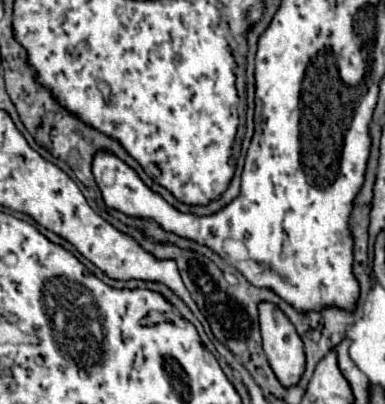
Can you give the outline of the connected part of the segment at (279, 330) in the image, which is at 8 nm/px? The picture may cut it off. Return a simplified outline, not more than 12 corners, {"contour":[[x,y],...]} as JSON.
{"contour":[[259,302],[263,350],[283,386],[305,370],[303,342],[289,318]]}

